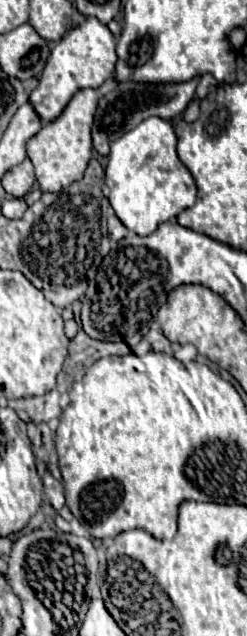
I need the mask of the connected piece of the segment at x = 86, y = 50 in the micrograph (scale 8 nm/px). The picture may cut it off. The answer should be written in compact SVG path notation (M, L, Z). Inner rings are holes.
M88 16L82 24L78 24L66 36L62 36L62 40L50 52L50 58L46 62L38 88L30 94L30 102L34 104L42 122L50 122L50 120L58 118L62 114L64 106L68 104L68 100L80 88L102 86L104 80L114 74L116 60L118 60L116 58L116 38L108 30L108 26L102 24L94 16Z

